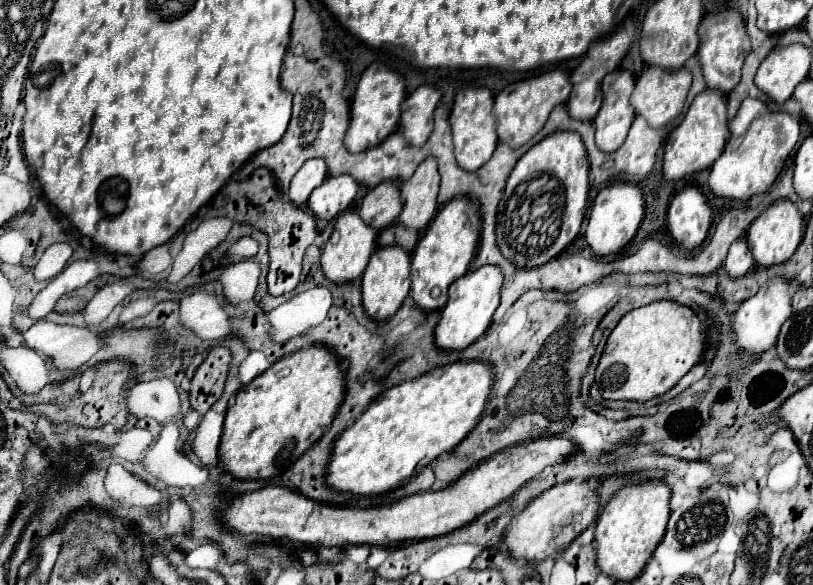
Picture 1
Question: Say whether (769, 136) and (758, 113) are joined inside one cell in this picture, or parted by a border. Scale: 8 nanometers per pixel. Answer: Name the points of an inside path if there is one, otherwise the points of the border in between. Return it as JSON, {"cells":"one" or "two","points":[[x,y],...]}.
{"cells":"one","points":[[766,124]]}

